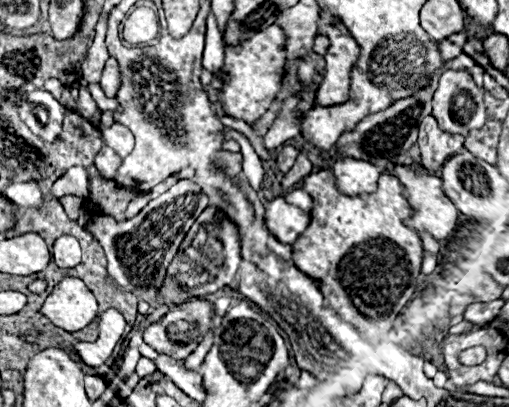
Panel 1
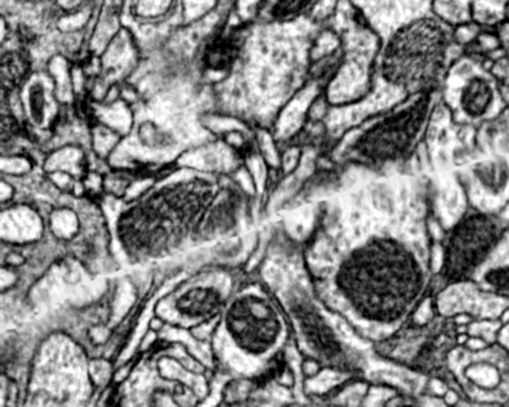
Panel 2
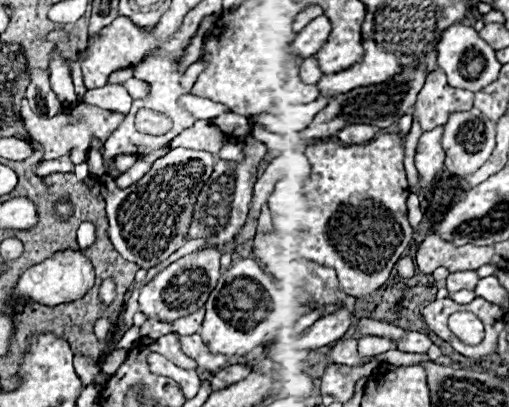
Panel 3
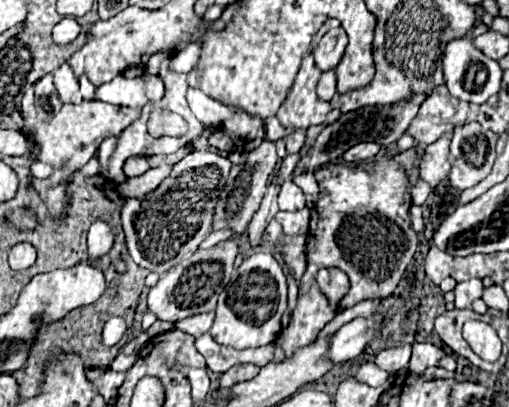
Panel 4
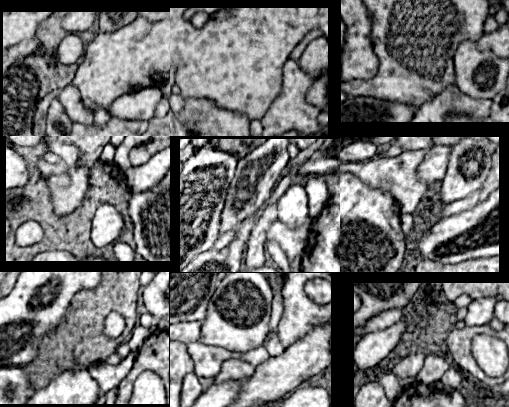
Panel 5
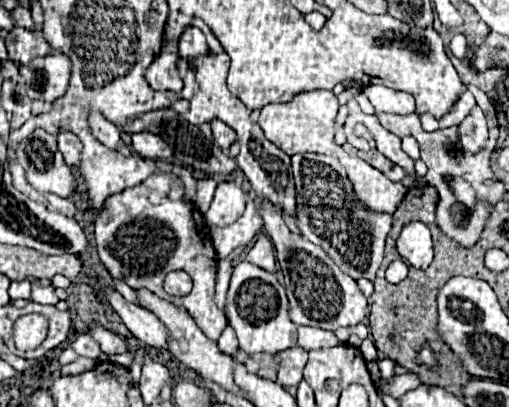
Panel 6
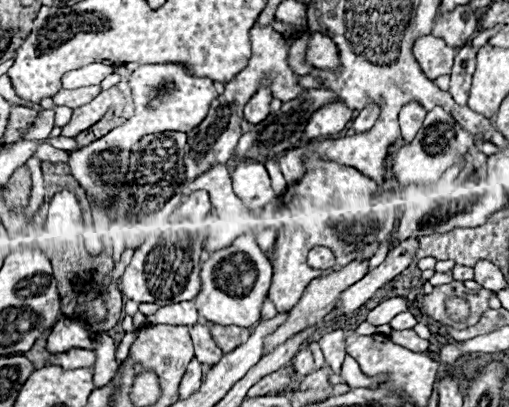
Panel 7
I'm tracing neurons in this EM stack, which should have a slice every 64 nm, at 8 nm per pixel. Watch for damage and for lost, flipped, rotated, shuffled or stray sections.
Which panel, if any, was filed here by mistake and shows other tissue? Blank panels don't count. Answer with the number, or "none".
none

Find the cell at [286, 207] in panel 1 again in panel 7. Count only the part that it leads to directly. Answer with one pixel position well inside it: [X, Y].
[251, 181]

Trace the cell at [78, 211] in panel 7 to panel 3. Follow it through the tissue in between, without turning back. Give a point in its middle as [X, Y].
[86, 235]

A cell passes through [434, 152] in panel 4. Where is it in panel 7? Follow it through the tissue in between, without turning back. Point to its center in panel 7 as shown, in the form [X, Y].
[413, 114]

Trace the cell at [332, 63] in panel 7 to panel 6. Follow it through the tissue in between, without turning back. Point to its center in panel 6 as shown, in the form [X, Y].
[273, 53]

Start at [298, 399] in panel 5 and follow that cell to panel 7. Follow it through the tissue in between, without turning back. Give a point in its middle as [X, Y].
[304, 361]

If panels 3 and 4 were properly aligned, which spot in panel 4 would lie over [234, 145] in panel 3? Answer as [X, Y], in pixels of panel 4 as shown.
[247, 151]

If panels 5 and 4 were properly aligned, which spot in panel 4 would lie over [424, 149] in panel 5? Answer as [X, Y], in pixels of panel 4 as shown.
[429, 144]

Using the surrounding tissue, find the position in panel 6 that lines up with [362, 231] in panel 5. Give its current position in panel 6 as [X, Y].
[135, 224]

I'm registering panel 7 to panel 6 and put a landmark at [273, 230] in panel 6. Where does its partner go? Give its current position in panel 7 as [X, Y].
[201, 208]

